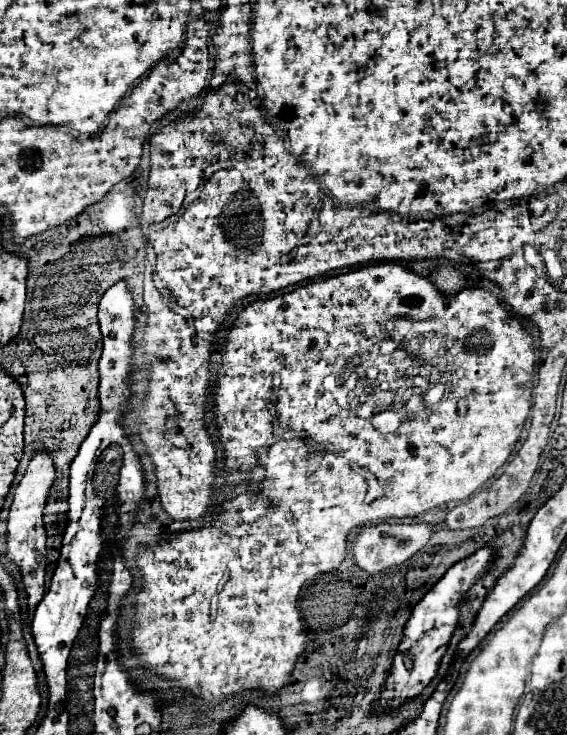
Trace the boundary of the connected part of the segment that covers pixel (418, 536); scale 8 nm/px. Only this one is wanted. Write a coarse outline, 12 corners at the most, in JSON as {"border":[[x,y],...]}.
{"border":[[429,524],[365,526],[353,558],[375,574],[427,544]]}

